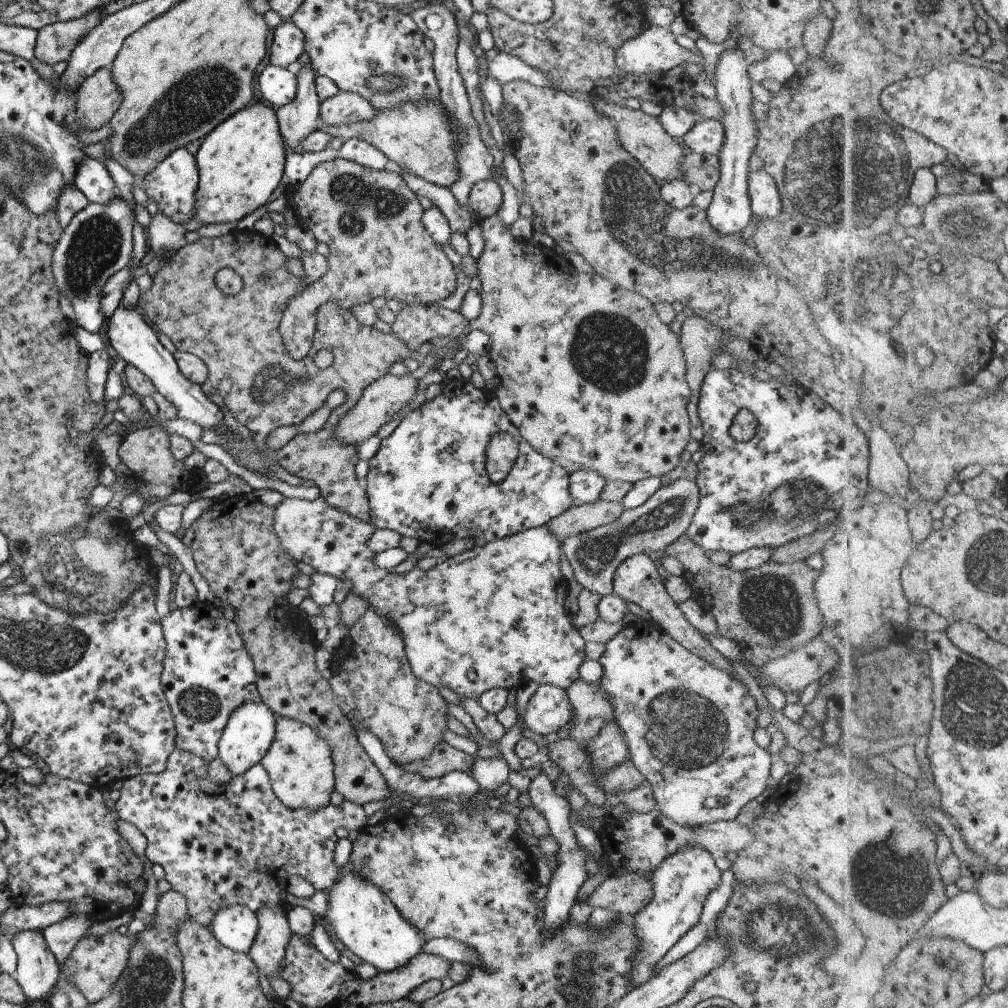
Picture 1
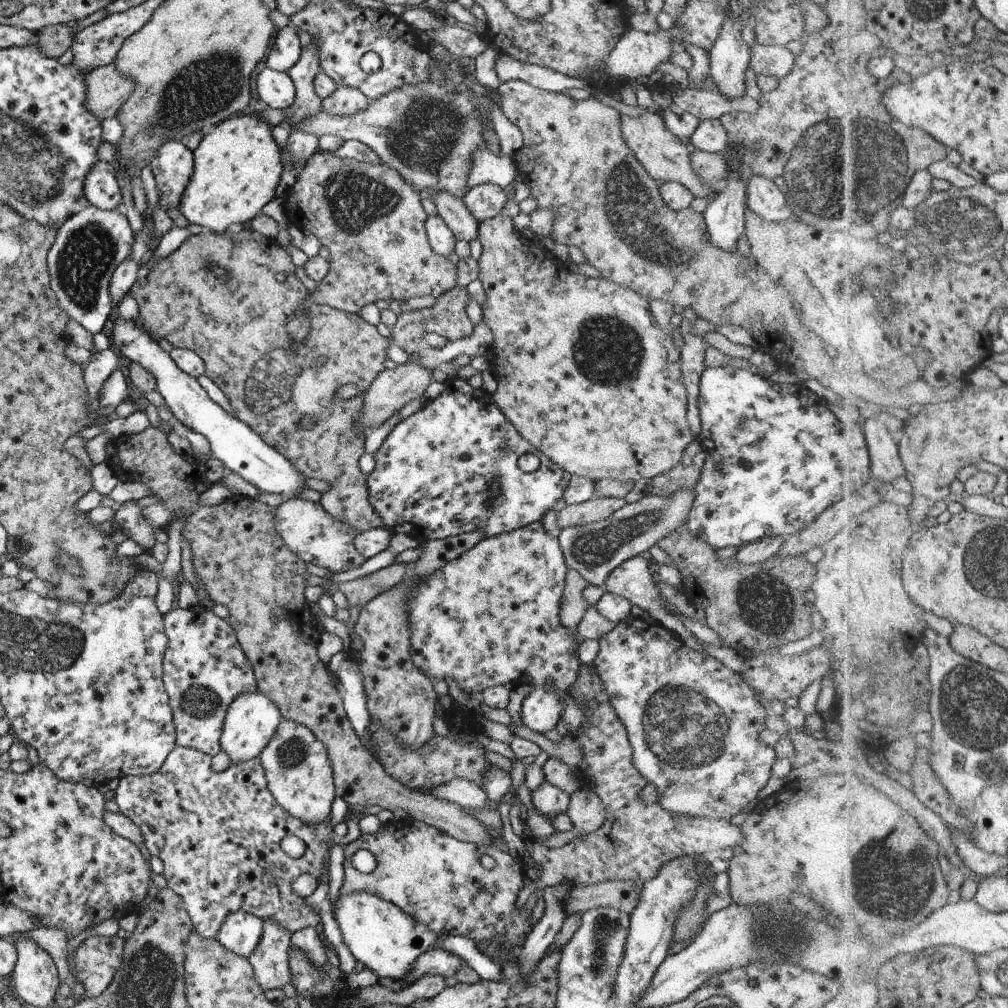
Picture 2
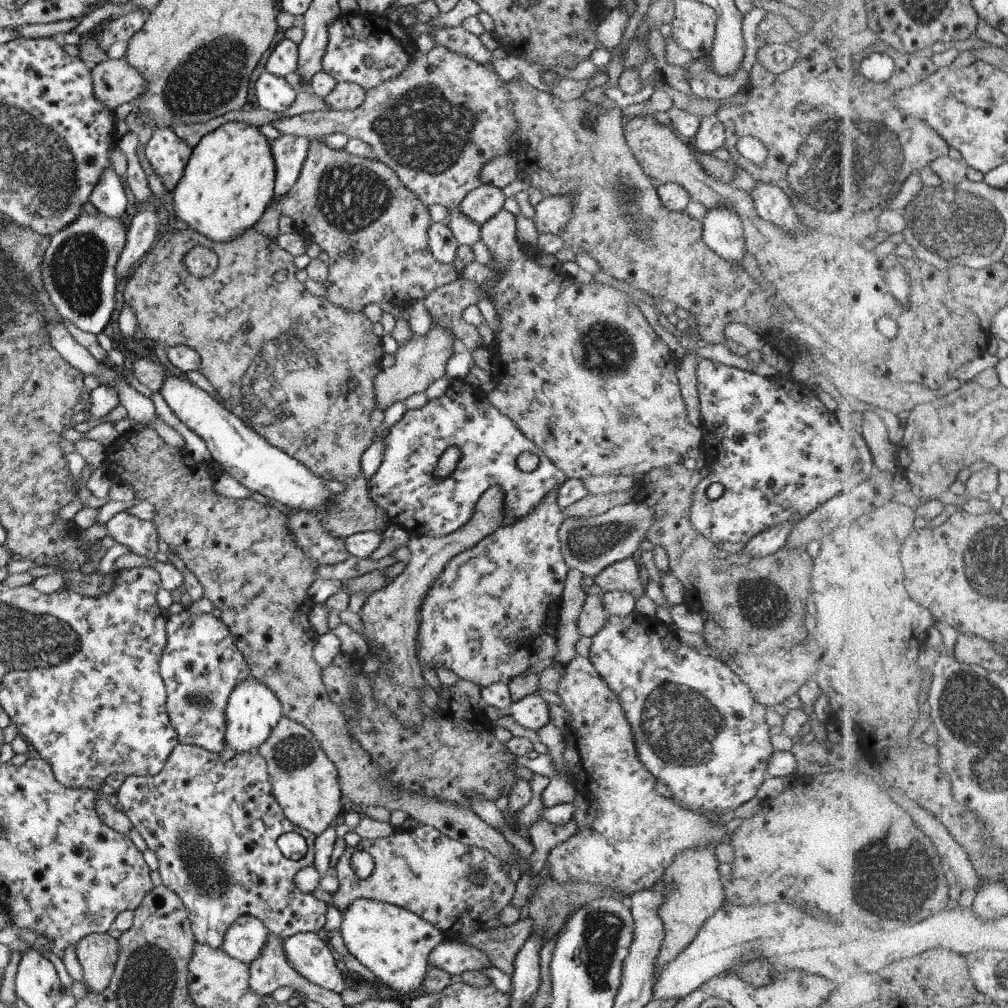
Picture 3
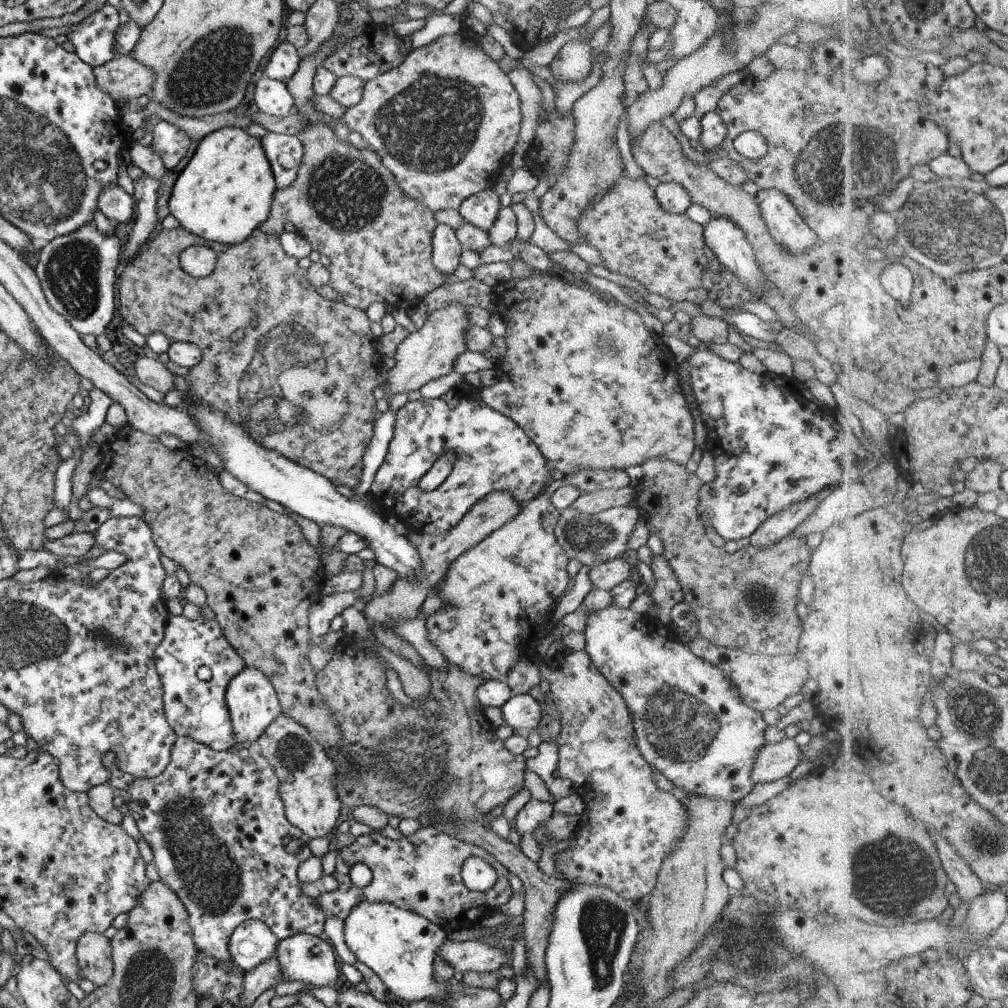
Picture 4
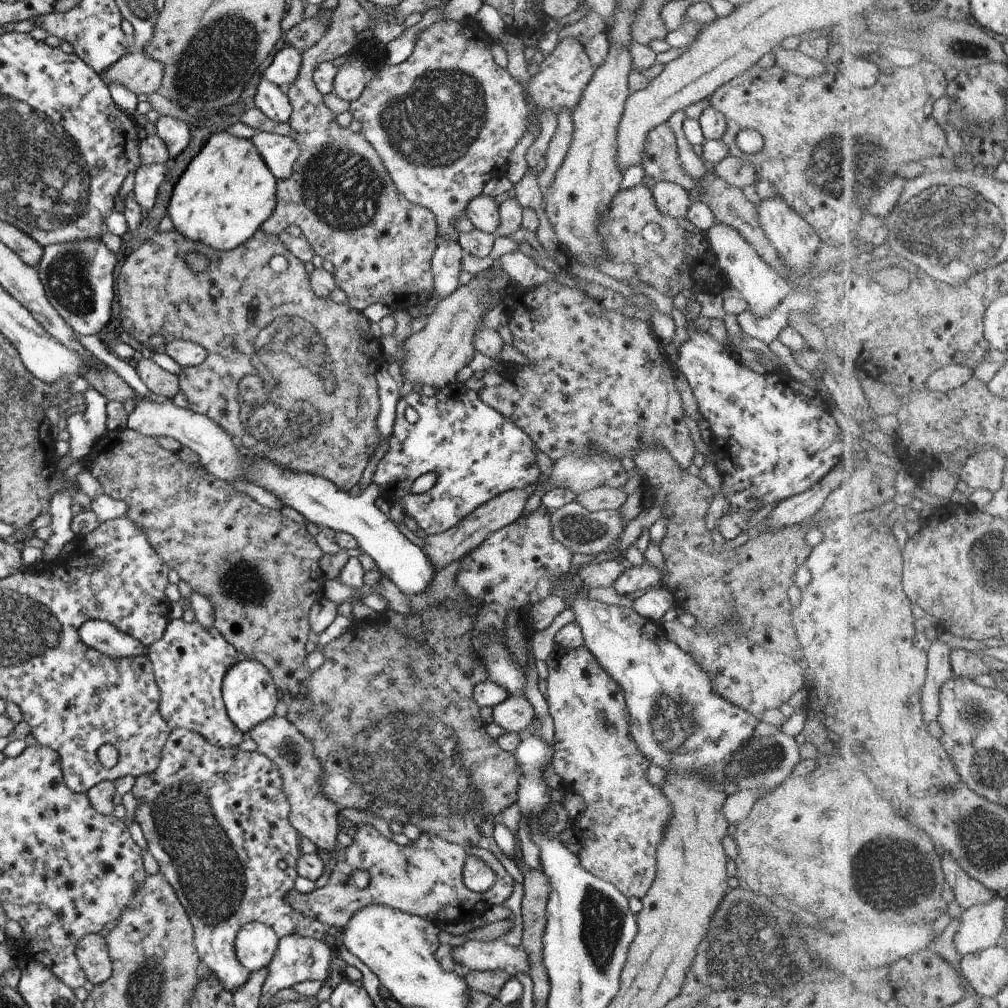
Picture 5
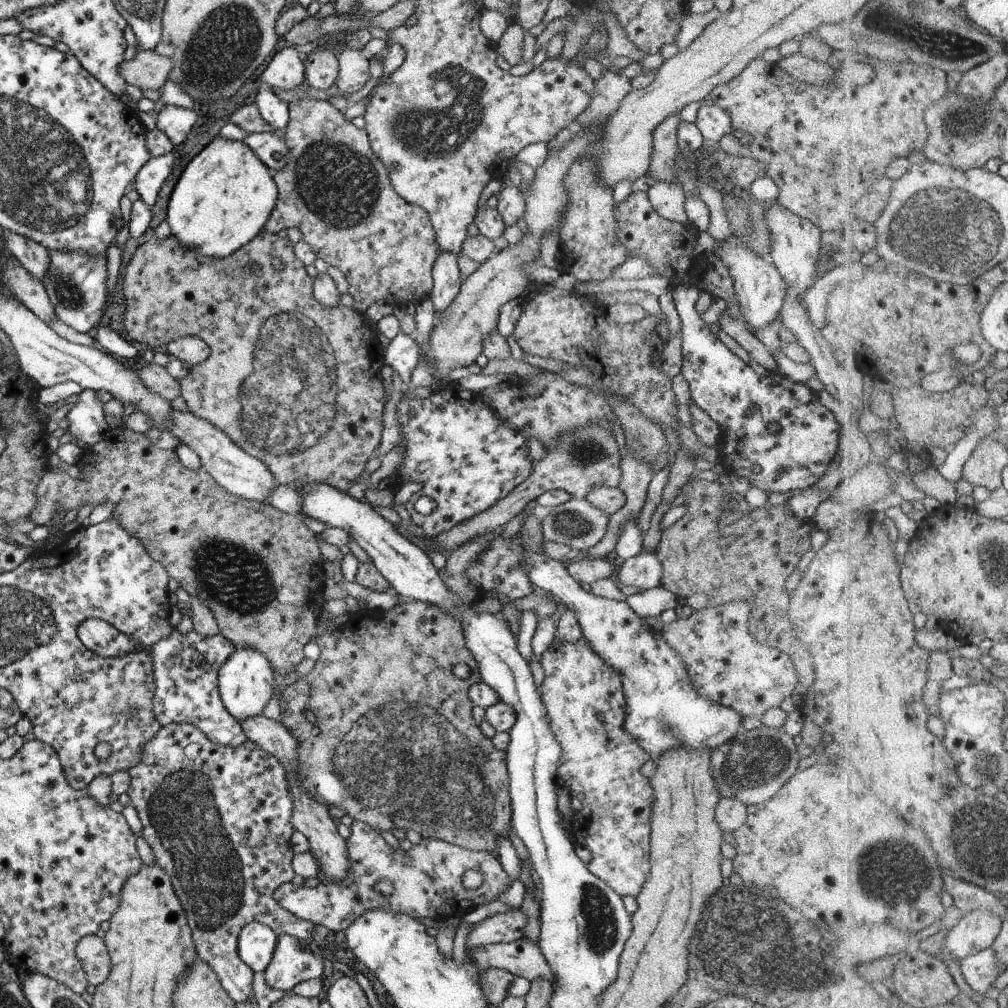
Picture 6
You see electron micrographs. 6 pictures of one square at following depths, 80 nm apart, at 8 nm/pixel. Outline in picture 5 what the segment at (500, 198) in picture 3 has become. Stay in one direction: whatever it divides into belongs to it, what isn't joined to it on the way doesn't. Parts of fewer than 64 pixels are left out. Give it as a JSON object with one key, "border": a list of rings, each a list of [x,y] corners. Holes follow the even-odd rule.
{"border":[[[479,193],[472,198],[464,210],[464,216],[469,218],[469,222],[475,229],[492,235],[497,228],[498,206],[495,205],[493,197]]]}

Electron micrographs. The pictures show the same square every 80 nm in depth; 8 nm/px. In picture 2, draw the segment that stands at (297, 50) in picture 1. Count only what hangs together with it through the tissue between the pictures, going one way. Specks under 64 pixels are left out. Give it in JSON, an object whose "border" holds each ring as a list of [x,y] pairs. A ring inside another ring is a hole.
{"border":[[[287,24],[280,28],[273,38],[273,45],[269,50],[265,65],[274,71],[287,72],[299,58],[301,45],[295,33],[295,26]]]}

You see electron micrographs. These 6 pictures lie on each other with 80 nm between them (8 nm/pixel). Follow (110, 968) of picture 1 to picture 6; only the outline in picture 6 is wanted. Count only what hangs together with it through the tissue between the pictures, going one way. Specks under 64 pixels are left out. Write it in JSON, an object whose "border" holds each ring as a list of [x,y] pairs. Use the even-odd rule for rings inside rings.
{"border":[[[95,933],[83,936],[74,948],[88,984],[98,985],[103,982],[110,969],[110,958],[102,938]]]}

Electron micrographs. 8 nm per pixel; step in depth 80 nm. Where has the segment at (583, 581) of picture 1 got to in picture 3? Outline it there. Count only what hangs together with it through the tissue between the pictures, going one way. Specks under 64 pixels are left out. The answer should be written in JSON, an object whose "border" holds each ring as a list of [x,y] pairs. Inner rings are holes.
{"border":[[[632,500],[594,517],[569,517],[562,522],[556,532],[563,560],[569,569],[578,570],[584,577],[593,580],[606,566],[638,553],[639,544],[641,540],[645,540],[645,534],[649,534],[649,526],[655,519],[653,507],[647,505],[646,501]]]}

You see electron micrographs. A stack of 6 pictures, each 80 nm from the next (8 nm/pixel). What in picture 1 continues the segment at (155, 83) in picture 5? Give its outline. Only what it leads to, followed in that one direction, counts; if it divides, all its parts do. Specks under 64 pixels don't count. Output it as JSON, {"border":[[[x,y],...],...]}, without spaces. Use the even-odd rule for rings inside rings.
{"border":[[[109,68],[97,69],[83,79],[75,92],[73,120],[88,130],[97,130],[108,123],[121,102],[118,87],[111,80]]]}

